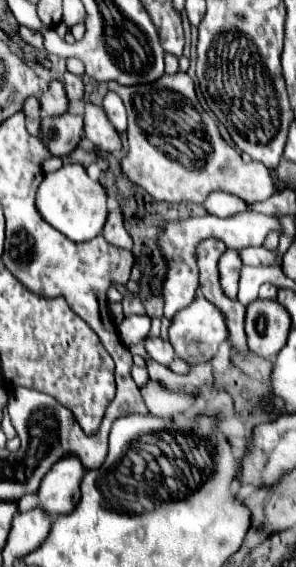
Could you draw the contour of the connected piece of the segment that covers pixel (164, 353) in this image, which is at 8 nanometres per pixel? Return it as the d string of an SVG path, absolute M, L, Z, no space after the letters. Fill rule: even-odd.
M148 337L148 339L144 341L144 347L146 347L146 351L150 353L150 357L152 357L154 361L162 363L162 365L170 365L170 363L174 361L174 357L176 357L174 347L172 347L168 341L160 339L160 337Z

